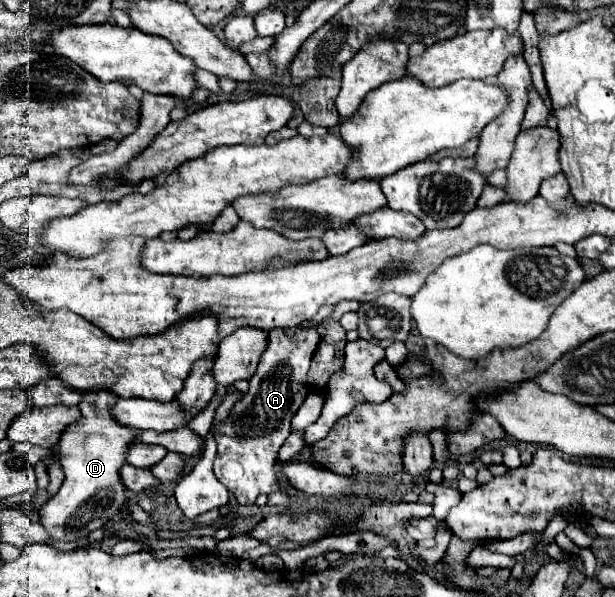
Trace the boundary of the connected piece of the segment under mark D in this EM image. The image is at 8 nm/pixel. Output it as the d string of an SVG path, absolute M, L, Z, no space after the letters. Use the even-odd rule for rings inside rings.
M107 390L85 392L79 404L81 418L65 428L59 440L59 462L65 472L63 486L41 508L41 526L51 540L75 542L83 540L89 532L103 528L119 510L125 508L127 496L119 480L119 464L125 464L123 452L127 444L135 442L135 430L123 428L111 420L111 408L119 400Z

